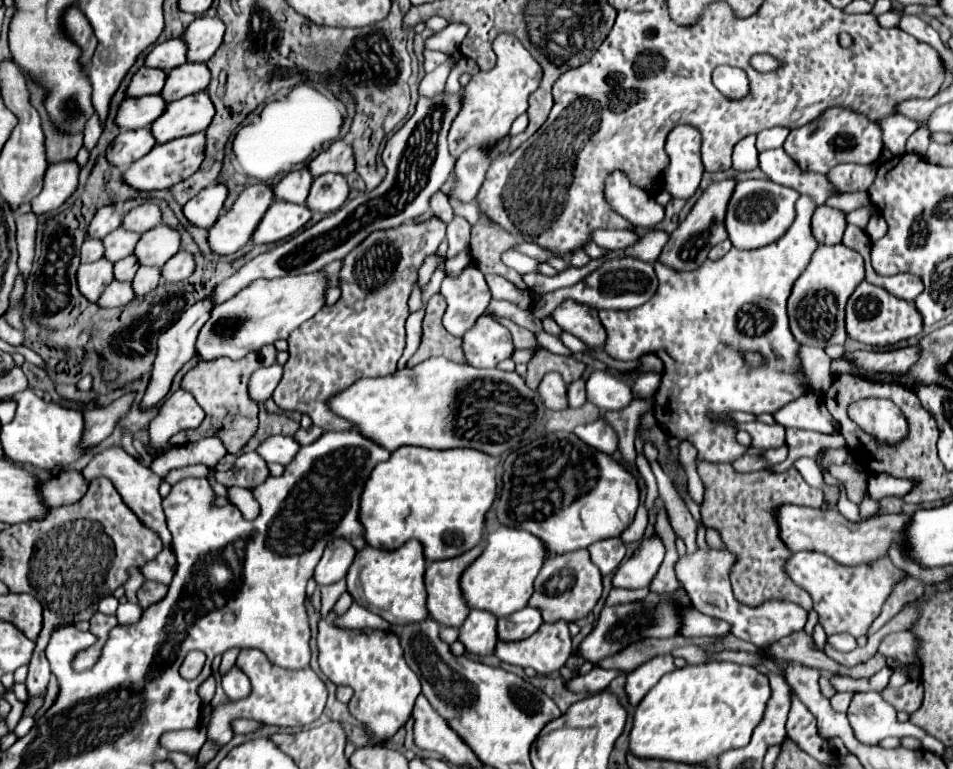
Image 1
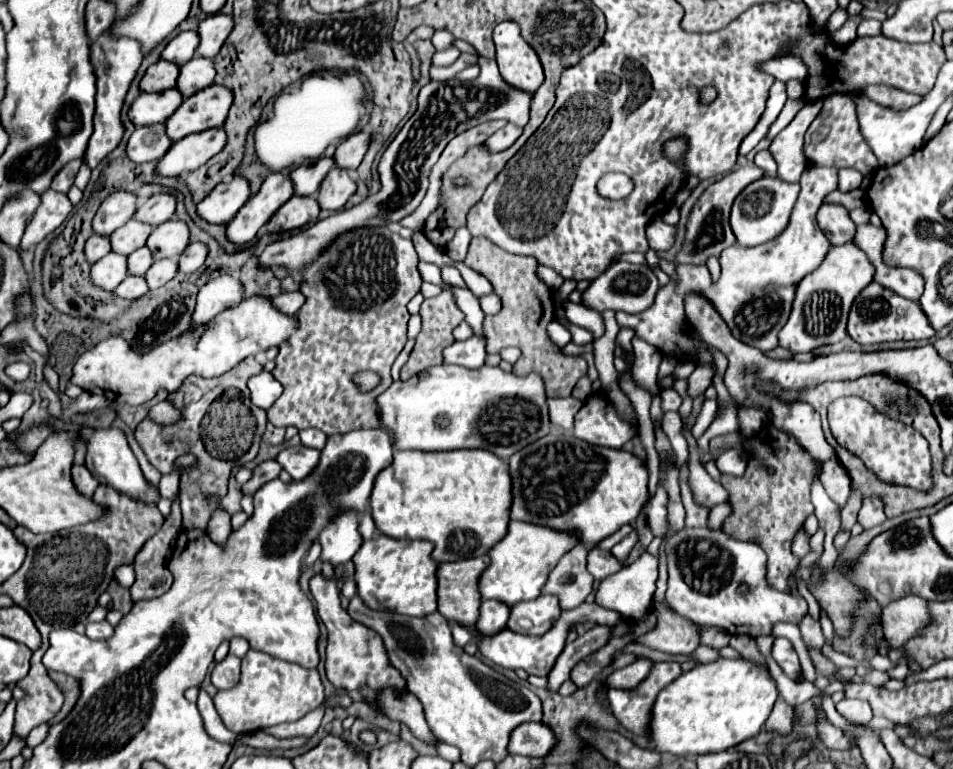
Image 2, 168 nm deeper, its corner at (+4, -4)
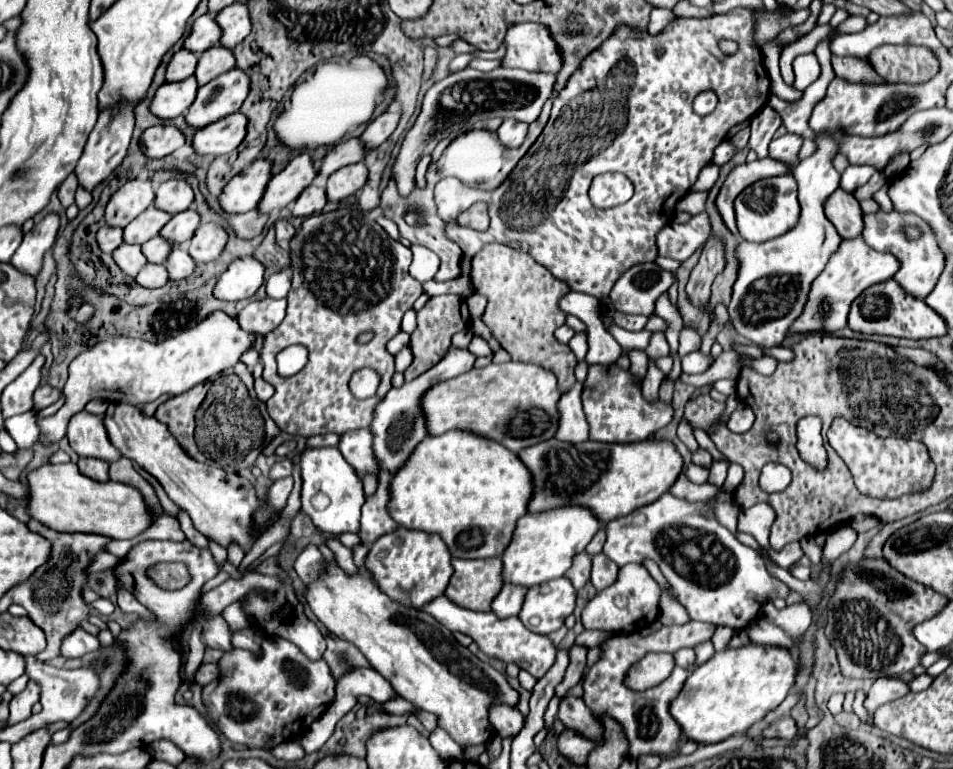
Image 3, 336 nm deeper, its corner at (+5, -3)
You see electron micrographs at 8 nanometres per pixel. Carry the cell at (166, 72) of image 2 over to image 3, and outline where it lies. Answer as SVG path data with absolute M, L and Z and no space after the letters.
M181 49L179 53L173 55L169 67L167 67L167 73L165 73L165 79L167 81L183 81L187 77L191 77L195 73L195 65L197 65L197 55L191 53L189 49Z

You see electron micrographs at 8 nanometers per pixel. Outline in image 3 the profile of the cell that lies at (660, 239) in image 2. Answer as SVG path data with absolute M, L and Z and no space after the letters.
M707 213L693 215L691 221L683 223L683 225L669 223L657 233L659 255L685 261L701 245L705 245L709 235L711 235L711 221L709 221Z

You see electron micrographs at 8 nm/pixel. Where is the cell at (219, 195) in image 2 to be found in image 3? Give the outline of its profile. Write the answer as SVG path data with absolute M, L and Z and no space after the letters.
M257 159L239 175L235 175L223 189L219 203L227 213L245 213L259 205L267 183L271 179L273 161Z

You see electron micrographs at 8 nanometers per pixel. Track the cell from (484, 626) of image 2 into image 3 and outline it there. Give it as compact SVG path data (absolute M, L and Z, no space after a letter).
M505 585L501 593L493 601L493 613L501 619L519 615L519 609L523 607L523 597L527 595L527 587L523 585Z

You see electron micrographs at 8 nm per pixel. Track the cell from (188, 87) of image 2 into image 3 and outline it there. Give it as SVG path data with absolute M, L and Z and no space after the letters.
M217 45L217 47L211 47L199 55L195 77L197 77L199 85L205 85L211 79L219 77L221 73L229 71L231 67L235 67L233 51L223 47L223 45Z

